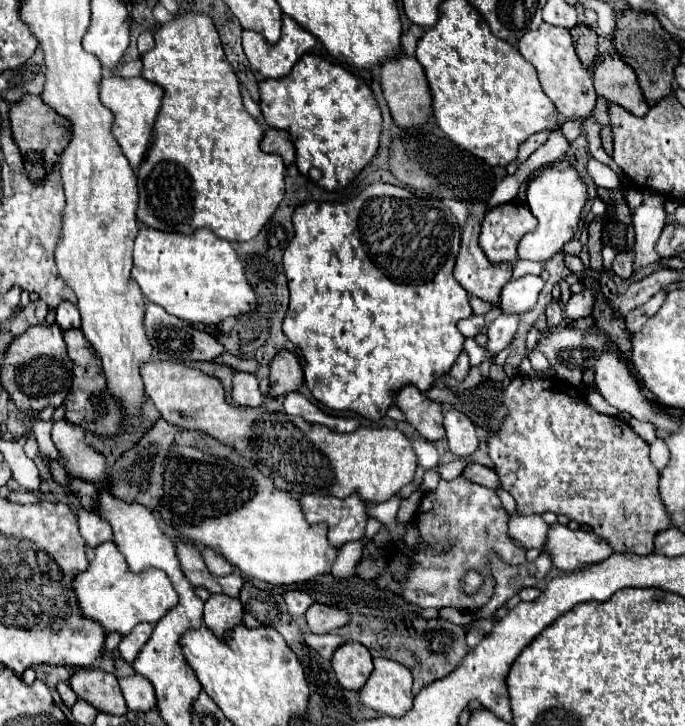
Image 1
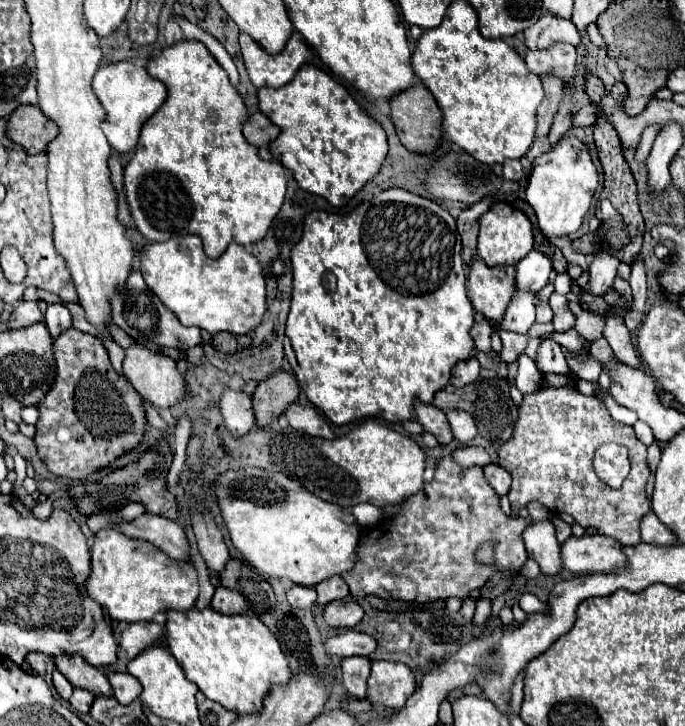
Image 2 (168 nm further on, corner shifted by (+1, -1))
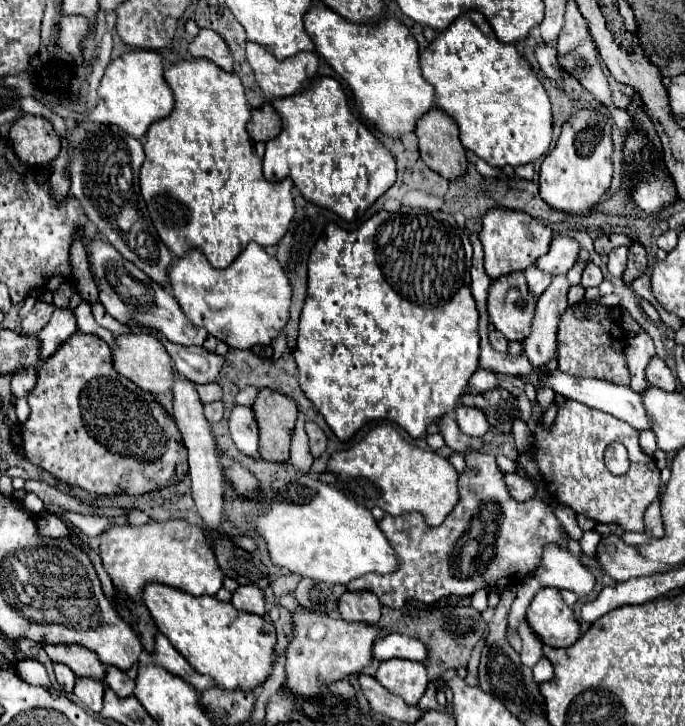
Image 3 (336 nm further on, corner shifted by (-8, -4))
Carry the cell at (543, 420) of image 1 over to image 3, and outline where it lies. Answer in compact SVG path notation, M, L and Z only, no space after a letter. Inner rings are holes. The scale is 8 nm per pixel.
M566 400L558 410L552 430L536 426L534 460L538 462L546 490L554 500L570 506L576 514L584 514L602 524L620 524L624 530L644 530L644 510L658 498L660 470L654 458L646 456L638 444L638 432L626 422L604 414L576 400ZM608 442L620 442L630 454L630 470L624 476L612 474L604 464L604 448Z

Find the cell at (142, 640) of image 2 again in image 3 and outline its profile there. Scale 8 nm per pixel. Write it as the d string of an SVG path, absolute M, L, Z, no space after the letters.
M162 634L156 636L156 648L154 648L152 658L154 658L156 664L164 666L164 668L170 670L172 674L180 676L184 682L188 682L190 686L194 686L196 692L202 692L202 690L206 690L208 686L214 686L214 678L202 676L200 672L196 672L196 670L180 656L180 652L166 640L166 636L162 636Z

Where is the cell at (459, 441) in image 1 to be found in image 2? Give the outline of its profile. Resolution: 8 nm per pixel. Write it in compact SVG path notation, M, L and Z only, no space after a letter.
M447 411L447 421L451 425L453 437L459 443L471 443L477 435L477 427L473 417L469 417L469 413L465 411Z

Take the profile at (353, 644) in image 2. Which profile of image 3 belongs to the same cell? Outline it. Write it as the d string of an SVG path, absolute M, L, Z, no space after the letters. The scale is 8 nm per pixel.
M388 634L386 638L374 644L374 658L380 662L388 658L408 658L408 660L426 662L428 648L424 642L410 638L406 634Z

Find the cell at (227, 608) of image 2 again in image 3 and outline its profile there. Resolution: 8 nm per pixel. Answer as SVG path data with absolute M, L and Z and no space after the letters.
M254 584L240 586L240 588L234 592L234 596L232 596L232 606L238 608L238 610L244 610L244 612L258 614L258 616L264 616L264 614L266 614L262 590L256 588Z

